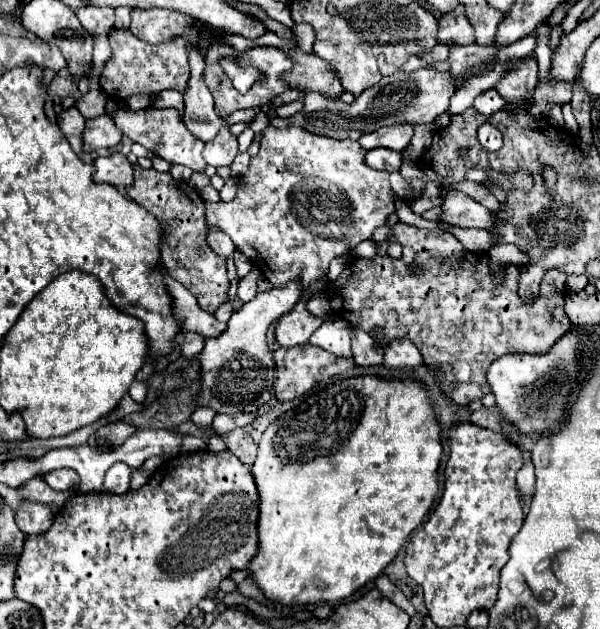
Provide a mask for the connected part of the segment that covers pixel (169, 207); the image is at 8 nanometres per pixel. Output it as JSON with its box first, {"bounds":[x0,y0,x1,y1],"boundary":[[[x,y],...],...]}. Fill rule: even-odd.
{"bounds":[127,164,229,312],"boundary":[[[133,164],[133,170],[135,170],[135,182],[129,186],[127,196],[159,220],[159,224],[165,232],[165,240],[161,242],[161,262],[167,268],[169,276],[173,276],[185,288],[191,286],[191,293],[197,298],[201,308],[207,308],[209,312],[213,309],[217,310],[219,304],[225,302],[223,294],[229,288],[229,280],[226,259],[219,258],[209,248],[206,241],[205,202],[203,202],[203,198],[187,182],[175,180],[169,172],[159,174],[157,170],[153,170],[153,168],[145,170],[139,164]]]}

